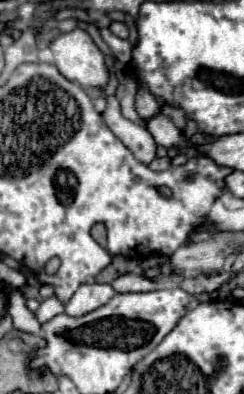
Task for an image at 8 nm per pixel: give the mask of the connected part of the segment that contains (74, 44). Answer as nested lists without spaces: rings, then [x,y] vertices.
[[[80,28],[64,32],[50,44],[50,50],[54,52],[58,72],[70,82],[98,90],[104,90],[110,82],[110,70],[104,54],[92,42],[88,32]]]

